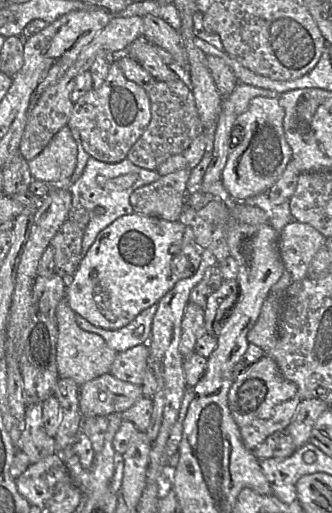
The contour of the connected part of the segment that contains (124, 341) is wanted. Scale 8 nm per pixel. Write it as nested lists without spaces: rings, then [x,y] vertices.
[[[154,304],[140,312],[128,325],[117,330],[97,327],[77,314],[75,319],[81,329],[100,335],[110,348],[121,353],[135,346],[148,344],[156,311],[157,305]]]

